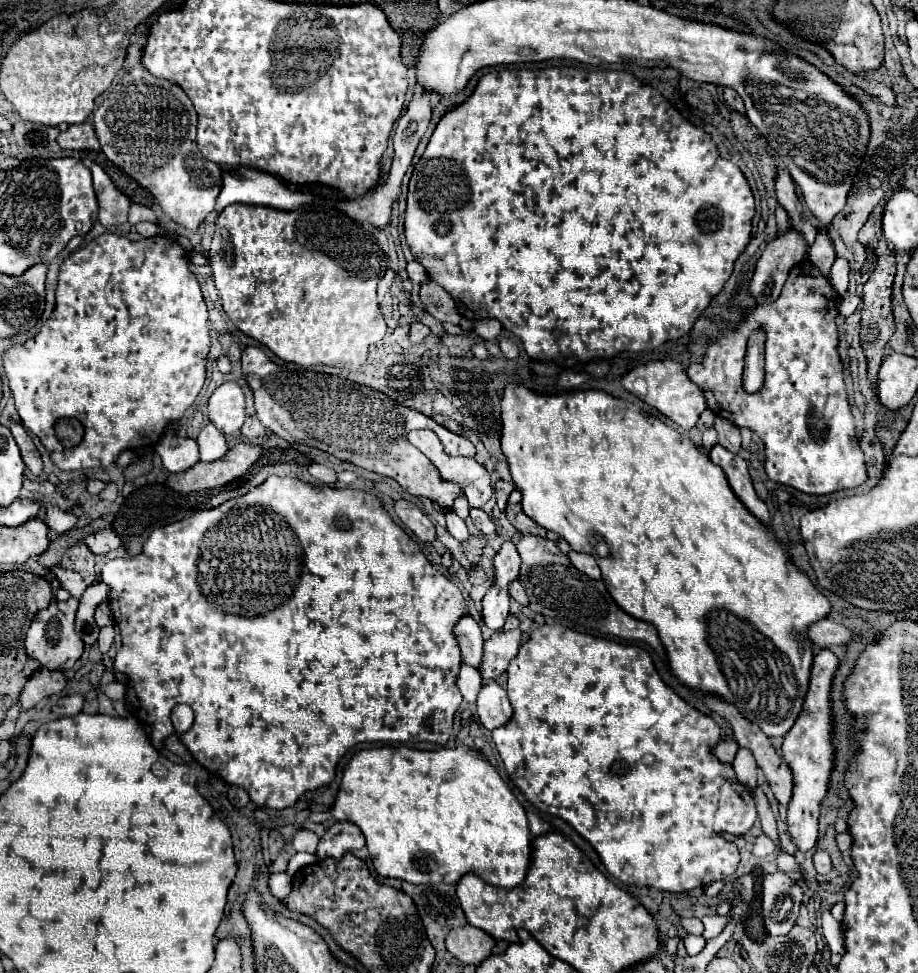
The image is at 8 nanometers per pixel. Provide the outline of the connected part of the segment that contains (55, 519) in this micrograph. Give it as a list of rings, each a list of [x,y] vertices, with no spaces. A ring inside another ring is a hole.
[[[49,505],[47,507],[47,517],[45,521],[49,529],[62,534],[70,530],[70,528],[74,528],[74,524],[78,522],[78,518],[72,513],[62,511],[57,506]]]

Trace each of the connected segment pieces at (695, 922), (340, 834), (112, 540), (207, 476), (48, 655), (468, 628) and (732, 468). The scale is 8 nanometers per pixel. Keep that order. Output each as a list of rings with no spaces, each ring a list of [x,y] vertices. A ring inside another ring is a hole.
[[[682,918],[682,920],[680,920],[680,926],[682,926],[684,932],[696,934],[696,936],[700,936],[702,930],[704,930],[704,926],[702,926],[702,922],[700,922],[698,918]]]
[[[336,822],[320,838],[316,854],[320,856],[320,860],[324,860],[324,858],[340,860],[346,852],[356,852],[364,844],[366,844],[366,840],[358,826],[354,826],[352,822]]]
[[[106,528],[106,530],[86,536],[86,544],[94,554],[106,554],[106,552],[116,550],[120,546],[120,538],[112,528]]]
[[[236,444],[224,454],[224,458],[216,462],[198,462],[186,472],[170,474],[168,486],[180,494],[220,488],[240,478],[260,458],[260,454],[262,454],[262,446]]]
[[[68,598],[64,602],[54,600],[48,608],[40,610],[34,616],[34,620],[26,632],[26,652],[28,652],[28,656],[36,658],[42,664],[42,668],[68,670],[82,656],[84,642],[80,640],[80,636],[74,630],[76,608],[78,608],[78,598]]]
[[[464,616],[458,622],[456,636],[460,640],[462,662],[478,668],[480,666],[480,660],[482,660],[482,646],[484,646],[484,638],[482,638],[482,632],[480,632],[478,622],[472,616]]]
[[[716,444],[712,450],[710,450],[710,460],[714,464],[720,464],[722,470],[726,472],[726,478],[734,490],[734,494],[746,504],[746,508],[758,516],[762,522],[766,522],[766,526],[770,526],[770,516],[768,516],[768,508],[766,504],[756,496],[754,492],[754,486],[752,486],[752,480],[750,480],[750,474],[748,474],[748,466],[746,462],[738,456],[738,454],[732,454],[728,452],[724,446]]]

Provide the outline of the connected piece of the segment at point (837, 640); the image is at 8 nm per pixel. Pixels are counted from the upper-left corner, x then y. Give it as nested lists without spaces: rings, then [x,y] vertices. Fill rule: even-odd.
[[[826,618],[808,628],[808,636],[814,642],[816,648],[828,648],[828,646],[844,646],[854,640],[854,632],[842,624],[836,624],[834,620]]]

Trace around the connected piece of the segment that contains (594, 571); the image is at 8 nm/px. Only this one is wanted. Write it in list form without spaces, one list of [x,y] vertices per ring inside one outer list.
[[[570,550],[570,552],[568,552],[568,558],[570,558],[570,562],[572,562],[578,570],[582,570],[586,576],[596,578],[596,580],[600,578],[600,568],[598,568],[594,556],[584,554],[584,552],[574,552],[574,550]]]

